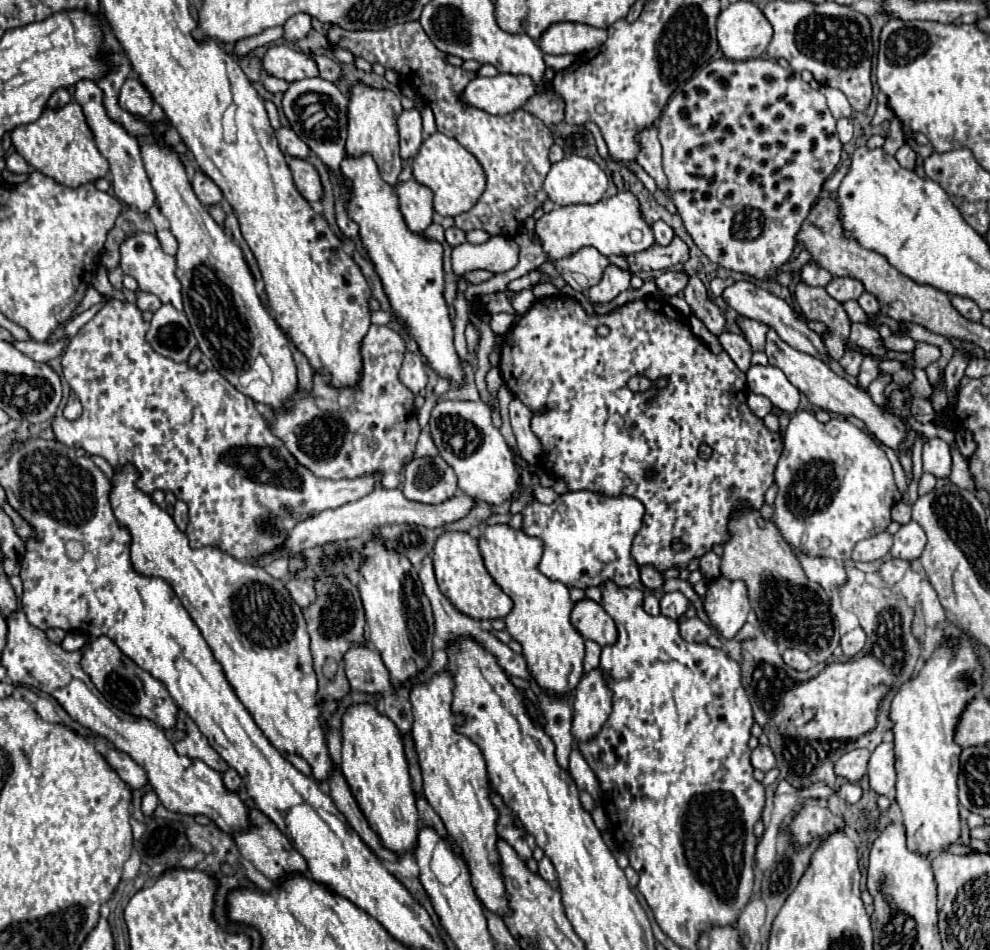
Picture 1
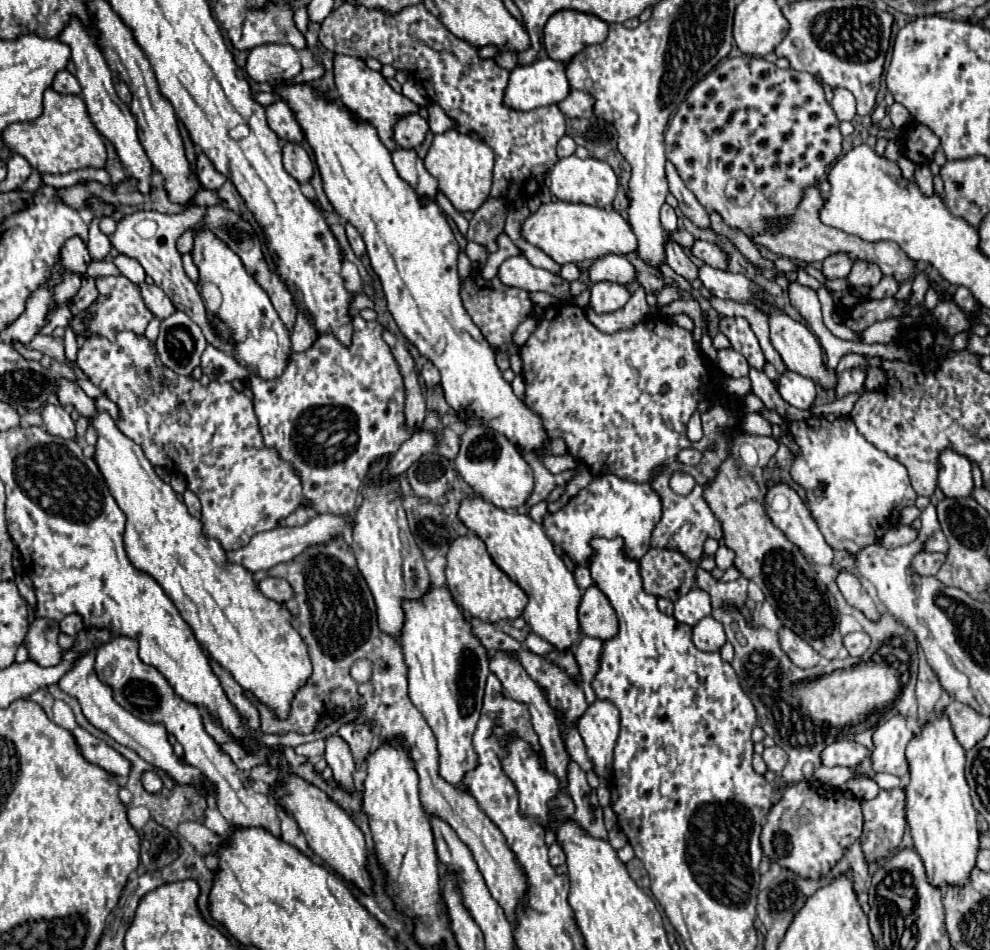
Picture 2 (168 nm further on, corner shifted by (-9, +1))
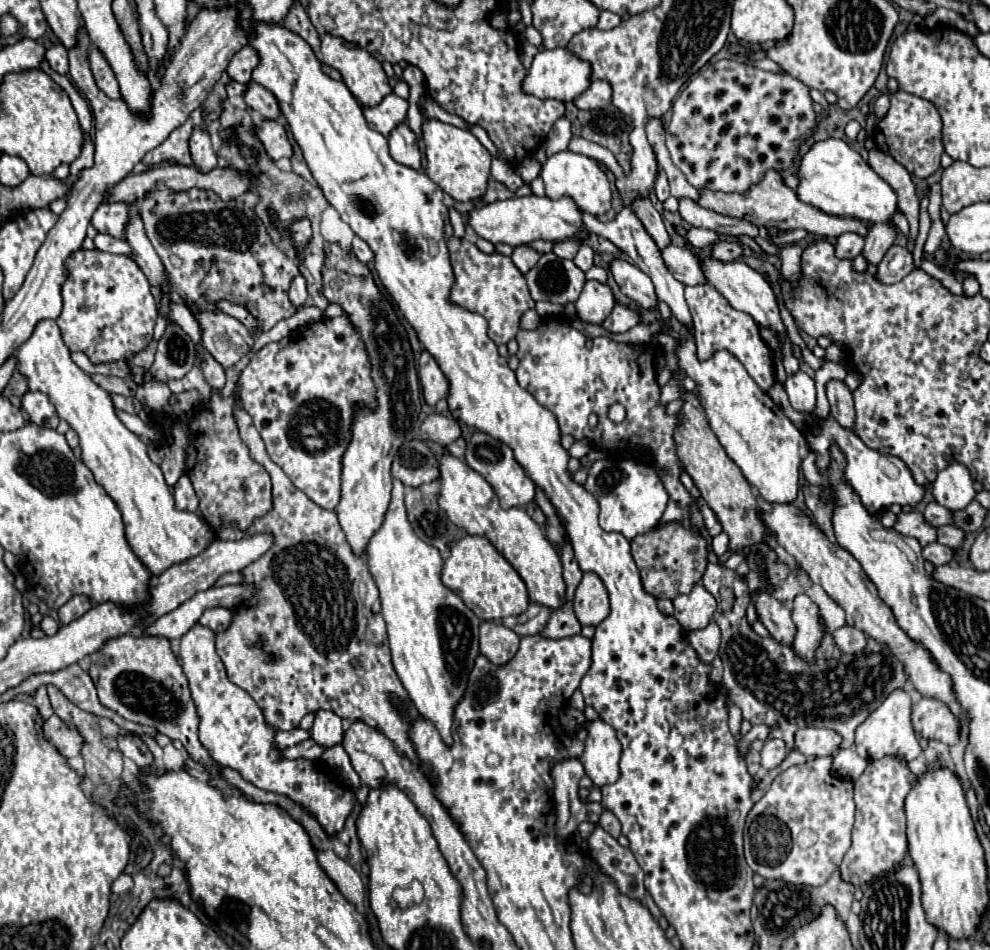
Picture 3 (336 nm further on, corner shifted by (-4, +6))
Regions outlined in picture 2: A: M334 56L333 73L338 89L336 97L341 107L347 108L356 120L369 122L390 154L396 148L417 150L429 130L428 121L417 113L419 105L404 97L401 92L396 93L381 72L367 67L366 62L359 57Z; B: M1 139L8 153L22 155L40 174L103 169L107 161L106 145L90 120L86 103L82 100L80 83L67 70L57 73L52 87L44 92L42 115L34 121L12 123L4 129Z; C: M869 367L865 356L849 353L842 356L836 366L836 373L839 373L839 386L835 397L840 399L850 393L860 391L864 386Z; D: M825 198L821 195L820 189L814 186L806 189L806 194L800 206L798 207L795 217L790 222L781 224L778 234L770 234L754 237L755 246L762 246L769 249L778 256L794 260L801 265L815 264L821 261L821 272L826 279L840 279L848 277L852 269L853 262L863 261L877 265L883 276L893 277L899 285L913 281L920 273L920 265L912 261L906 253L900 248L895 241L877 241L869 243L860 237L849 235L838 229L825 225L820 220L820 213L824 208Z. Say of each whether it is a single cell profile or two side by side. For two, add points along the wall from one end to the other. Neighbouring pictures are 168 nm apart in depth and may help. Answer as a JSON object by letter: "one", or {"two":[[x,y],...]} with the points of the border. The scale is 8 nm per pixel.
{"A":{"two":[[416,112],[403,115],[393,128],[393,139],[399,147]]},"B":{"two":[[50,88],[61,94],[77,94],[80,96]]},"C":{"two":[[866,368],[854,366],[845,368],[839,373]]},"D":{"two":[[853,261],[845,253],[838,252],[828,256],[822,262]]}}

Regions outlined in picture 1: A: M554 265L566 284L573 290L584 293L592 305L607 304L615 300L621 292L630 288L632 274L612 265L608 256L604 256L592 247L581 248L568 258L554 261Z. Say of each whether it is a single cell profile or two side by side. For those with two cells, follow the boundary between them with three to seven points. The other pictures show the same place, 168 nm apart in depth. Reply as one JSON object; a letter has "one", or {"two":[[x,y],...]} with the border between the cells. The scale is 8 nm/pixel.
{"A":{"two":[[611,265],[603,271],[602,277],[585,294]]}}

